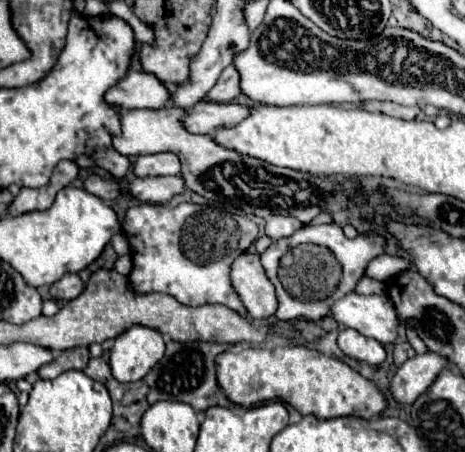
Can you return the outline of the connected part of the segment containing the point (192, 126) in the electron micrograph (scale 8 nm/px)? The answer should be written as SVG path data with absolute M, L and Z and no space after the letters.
M197 102L185 110L183 126L191 134L215 134L219 126L233 126L247 116L247 106L241 104L215 104L215 102Z

